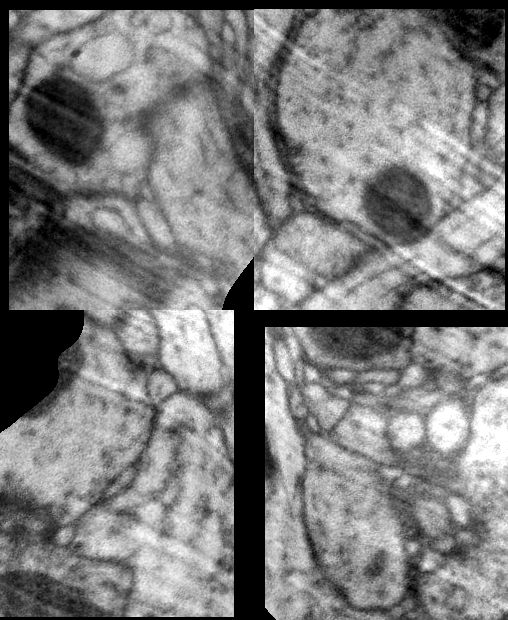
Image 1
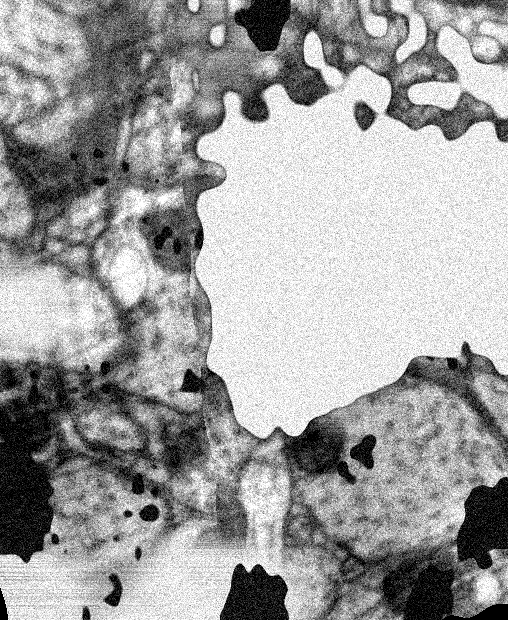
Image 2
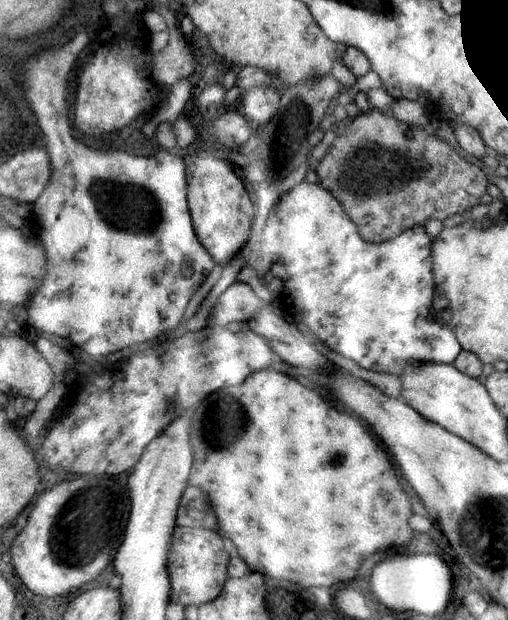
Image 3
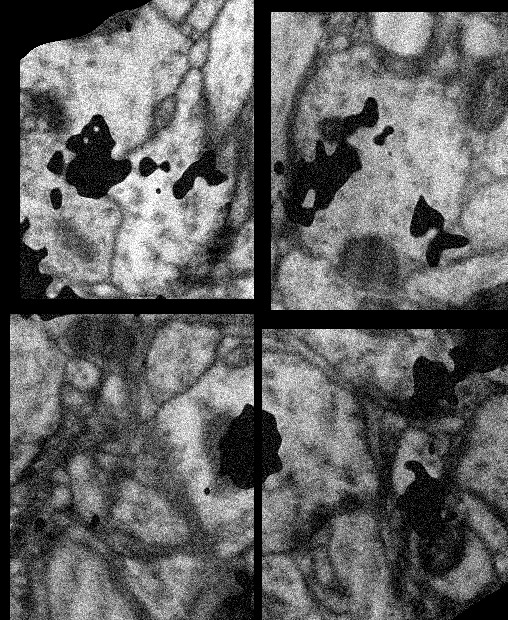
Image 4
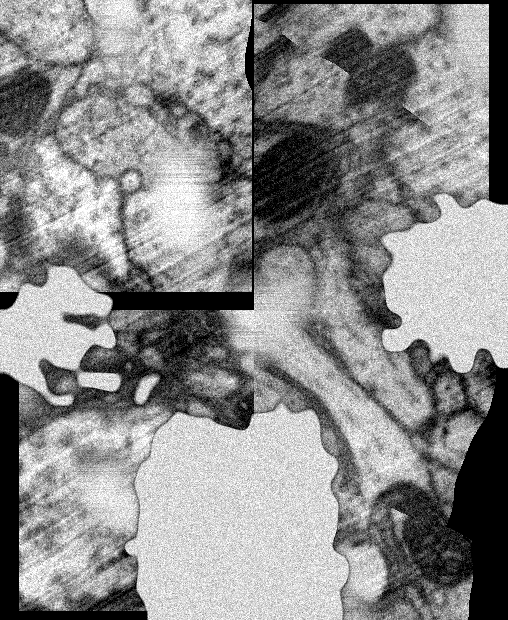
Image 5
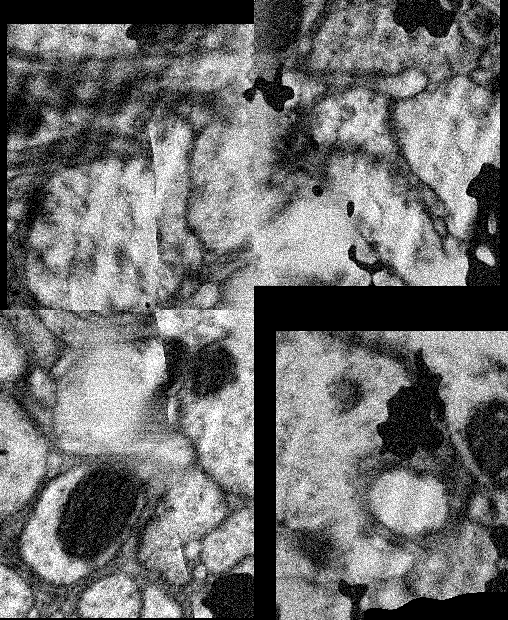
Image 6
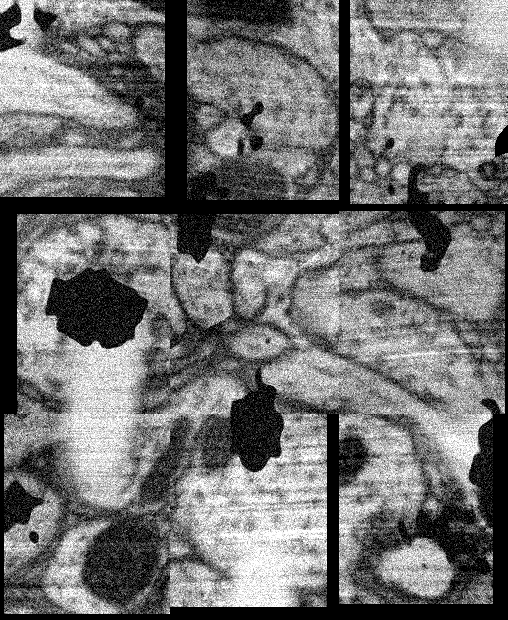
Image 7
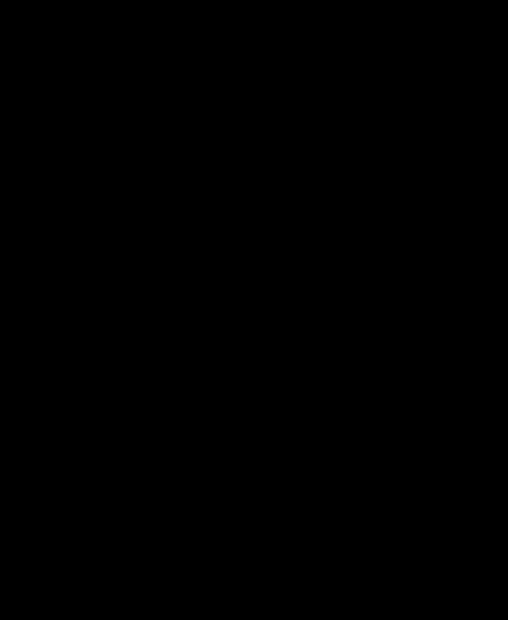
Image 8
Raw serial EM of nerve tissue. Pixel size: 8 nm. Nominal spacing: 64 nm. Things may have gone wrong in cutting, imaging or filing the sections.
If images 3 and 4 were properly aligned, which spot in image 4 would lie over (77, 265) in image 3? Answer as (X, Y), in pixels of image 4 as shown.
(306, 469)

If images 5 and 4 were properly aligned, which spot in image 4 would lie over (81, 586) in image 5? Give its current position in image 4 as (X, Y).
(322, 407)

